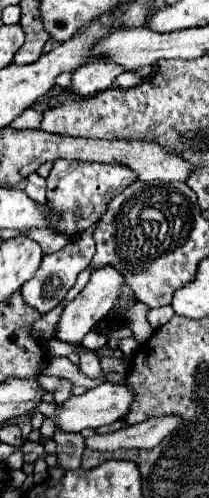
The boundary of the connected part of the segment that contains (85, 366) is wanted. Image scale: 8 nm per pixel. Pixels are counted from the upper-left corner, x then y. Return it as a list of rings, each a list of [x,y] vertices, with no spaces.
[[[83,349],[81,361],[79,361],[78,366],[81,367],[81,371],[83,371],[87,377],[97,377],[97,375],[101,375],[100,359],[91,349]]]

